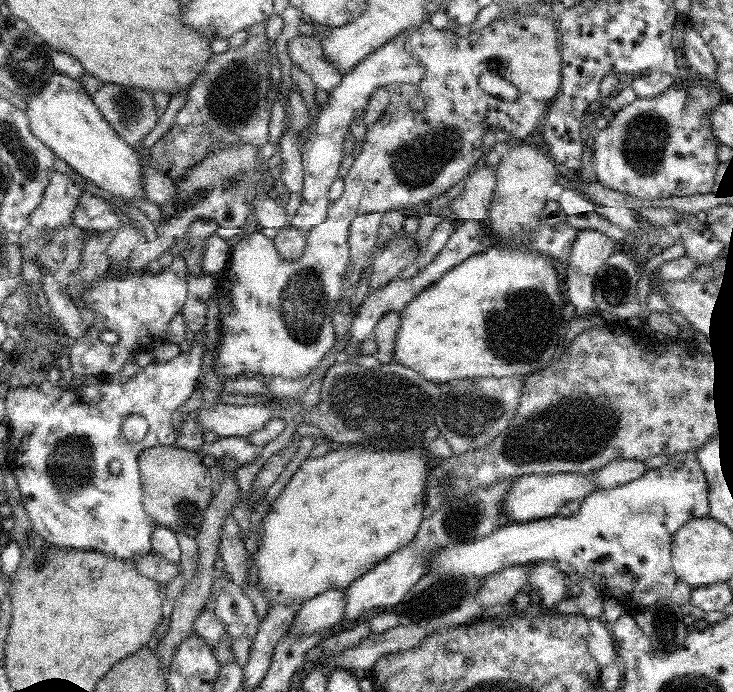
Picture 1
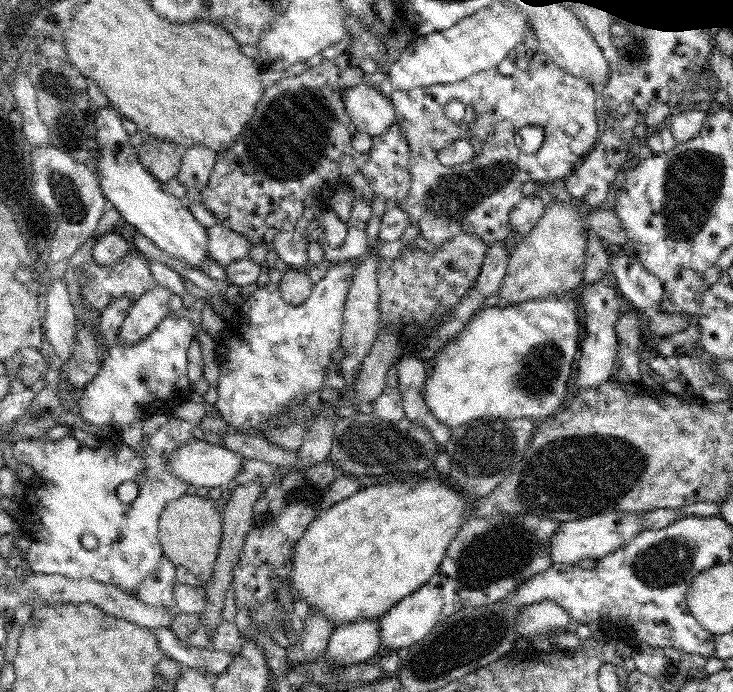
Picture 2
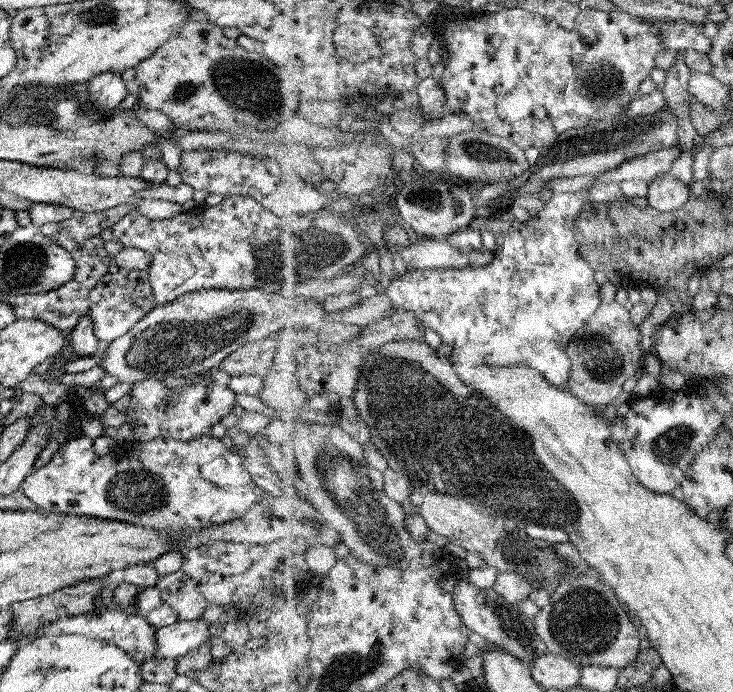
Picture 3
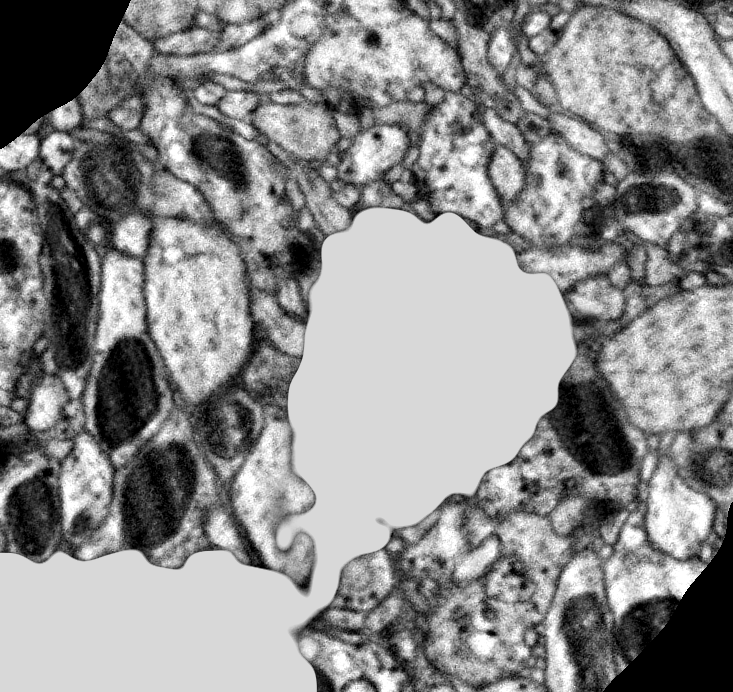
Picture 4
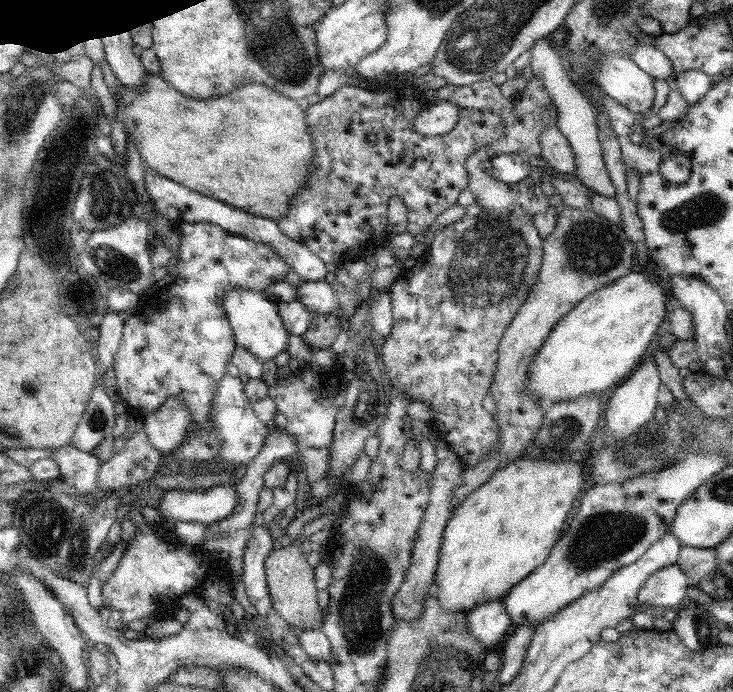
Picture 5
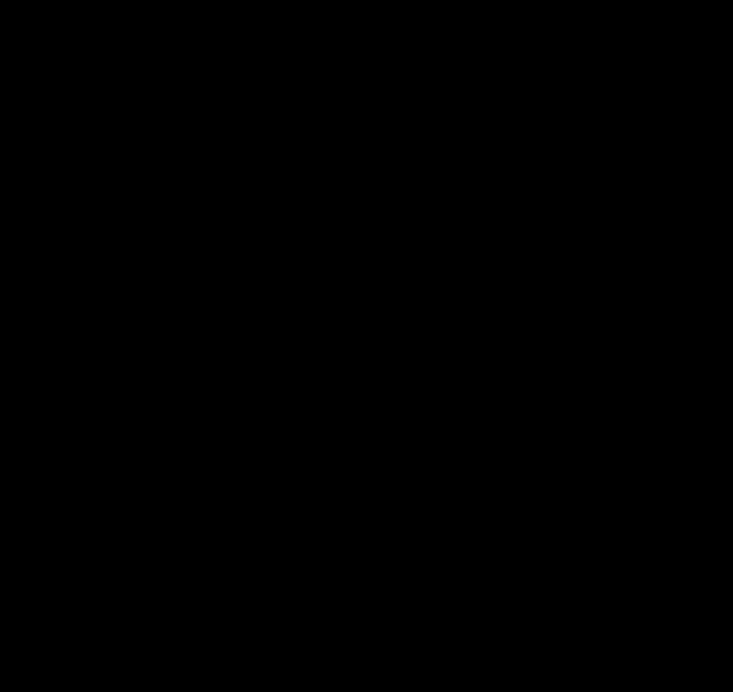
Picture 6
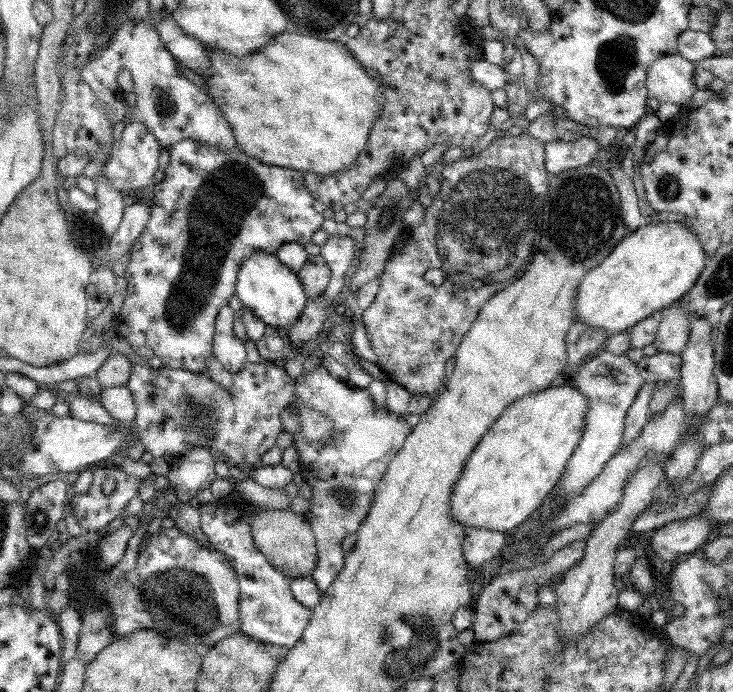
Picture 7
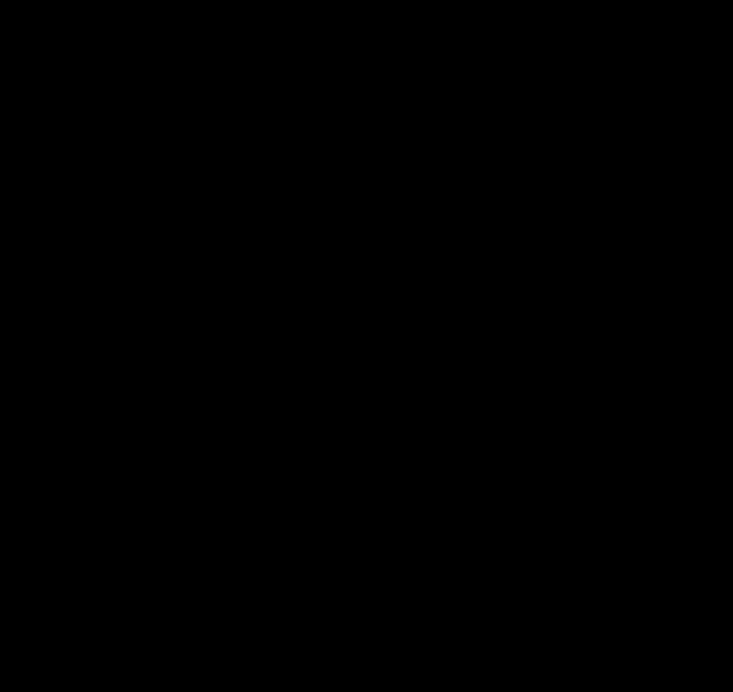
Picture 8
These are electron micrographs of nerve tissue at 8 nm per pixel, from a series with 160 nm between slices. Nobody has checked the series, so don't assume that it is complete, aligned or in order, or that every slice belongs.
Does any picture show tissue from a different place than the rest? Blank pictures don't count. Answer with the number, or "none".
3

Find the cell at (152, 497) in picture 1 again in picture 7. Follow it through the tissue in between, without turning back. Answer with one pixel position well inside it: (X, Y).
(286, 540)

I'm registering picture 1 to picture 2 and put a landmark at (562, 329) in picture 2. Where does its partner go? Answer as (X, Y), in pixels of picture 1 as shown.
(551, 279)

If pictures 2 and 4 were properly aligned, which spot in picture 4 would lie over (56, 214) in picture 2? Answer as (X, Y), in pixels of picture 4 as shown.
(649, 174)

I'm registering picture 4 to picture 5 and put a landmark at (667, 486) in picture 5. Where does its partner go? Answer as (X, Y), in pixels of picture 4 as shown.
(122, 483)

